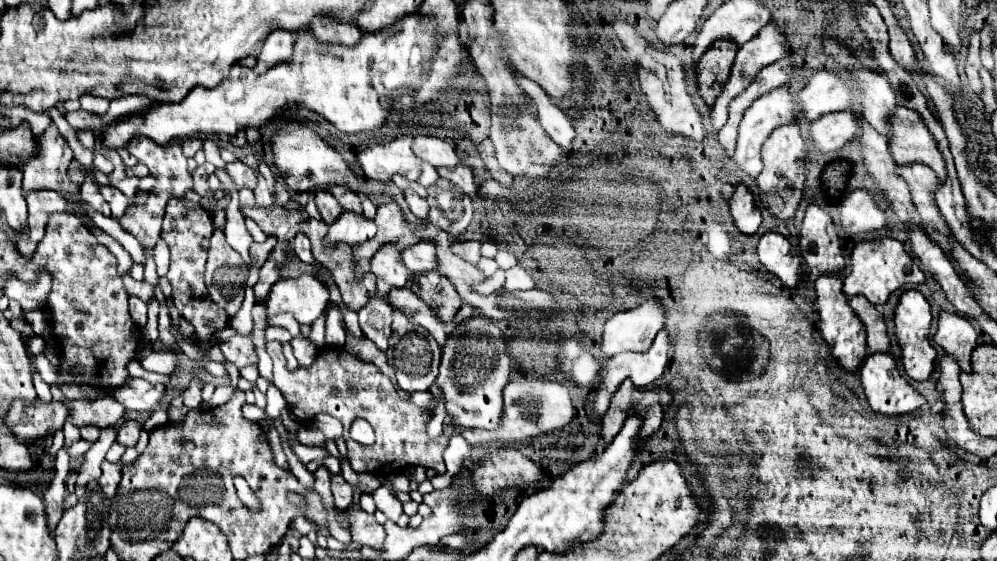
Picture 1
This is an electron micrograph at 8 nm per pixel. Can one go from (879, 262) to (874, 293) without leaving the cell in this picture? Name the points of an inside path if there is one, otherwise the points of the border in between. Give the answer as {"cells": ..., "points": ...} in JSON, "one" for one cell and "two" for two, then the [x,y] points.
{"cells":"one","points":[[870,274]]}

